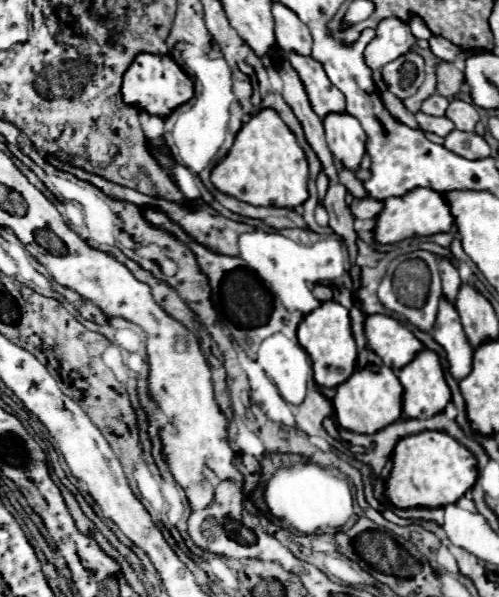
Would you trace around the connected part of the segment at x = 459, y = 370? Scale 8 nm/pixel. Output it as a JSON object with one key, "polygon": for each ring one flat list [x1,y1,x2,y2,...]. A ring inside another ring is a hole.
{"polygon":[[444,297,440,301,436,325,432,327,432,337,436,343,440,343,444,347,452,377,456,381,464,379,472,369,474,349,470,347,470,343,464,335,456,307,452,303,448,303]]}

